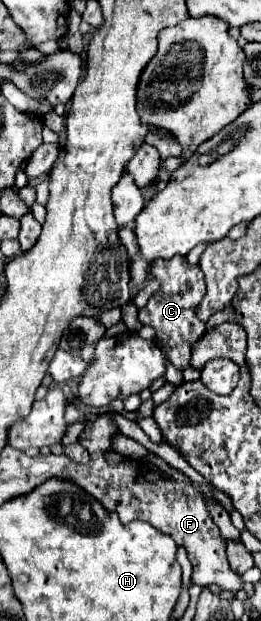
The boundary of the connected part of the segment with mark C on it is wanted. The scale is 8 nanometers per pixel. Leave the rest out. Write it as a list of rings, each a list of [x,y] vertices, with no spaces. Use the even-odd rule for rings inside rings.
[[[178,255],[174,259],[156,259],[150,265],[150,277],[160,281],[160,289],[148,299],[146,307],[140,309],[138,319],[140,323],[154,327],[154,343],[158,343],[158,347],[162,347],[168,359],[182,371],[190,367],[192,347],[206,333],[206,323],[196,317],[196,307],[202,301],[202,295],[206,295],[204,273],[198,265],[190,265],[186,257]]]

